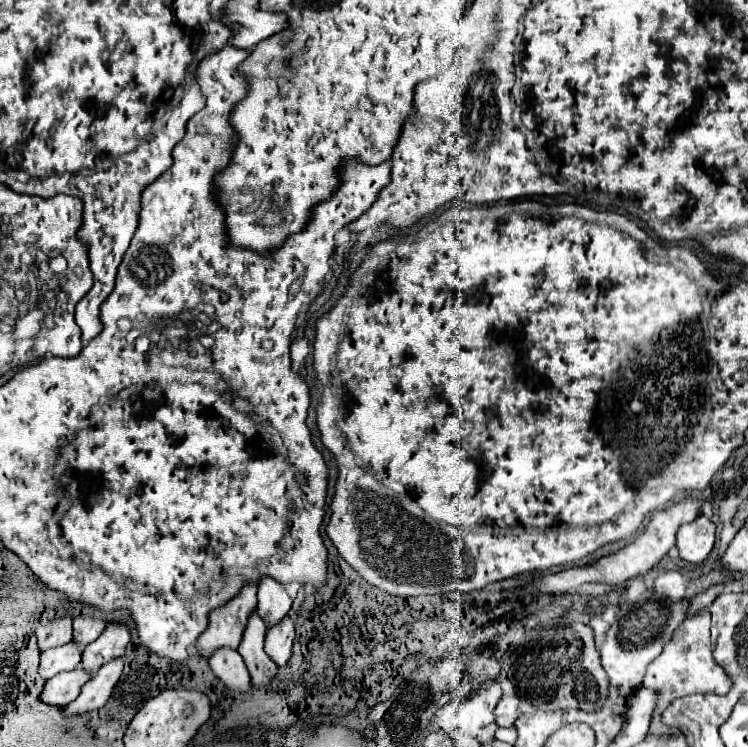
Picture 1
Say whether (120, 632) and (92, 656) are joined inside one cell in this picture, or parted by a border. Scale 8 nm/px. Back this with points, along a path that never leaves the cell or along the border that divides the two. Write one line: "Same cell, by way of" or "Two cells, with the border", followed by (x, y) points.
Same cell, by way of (88, 652)

